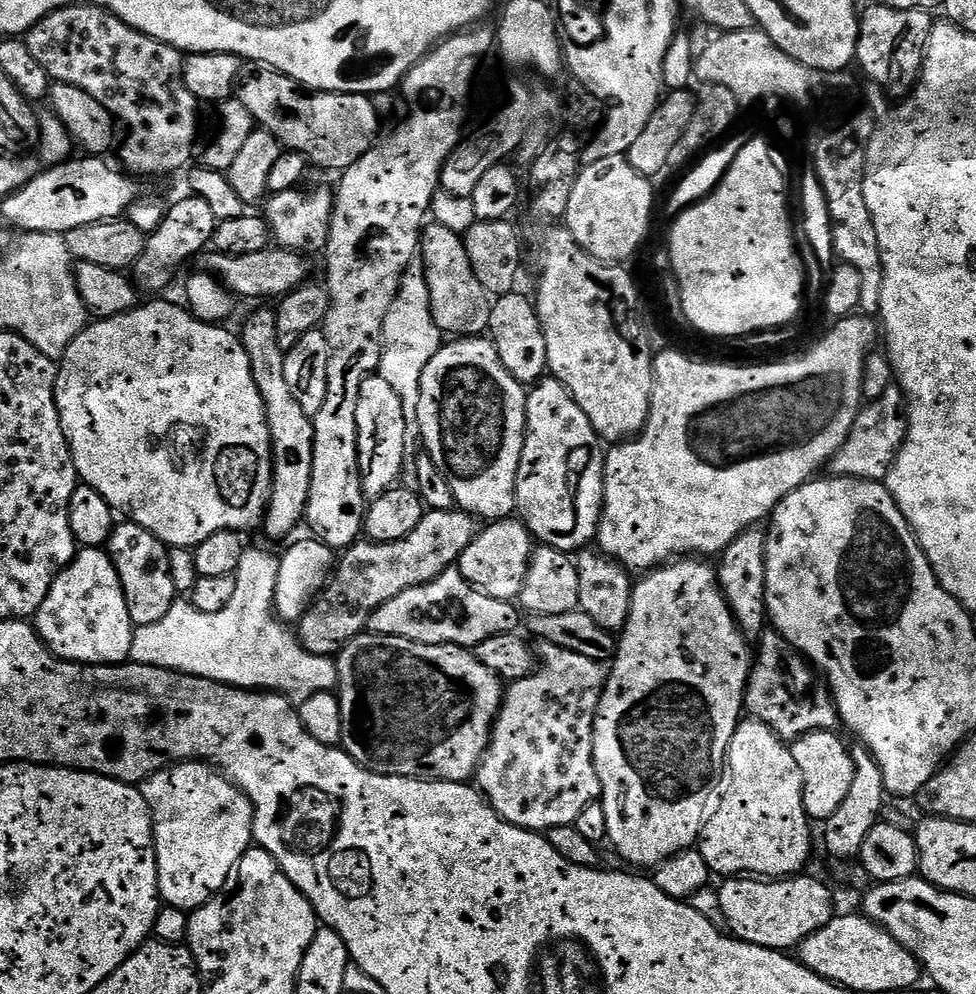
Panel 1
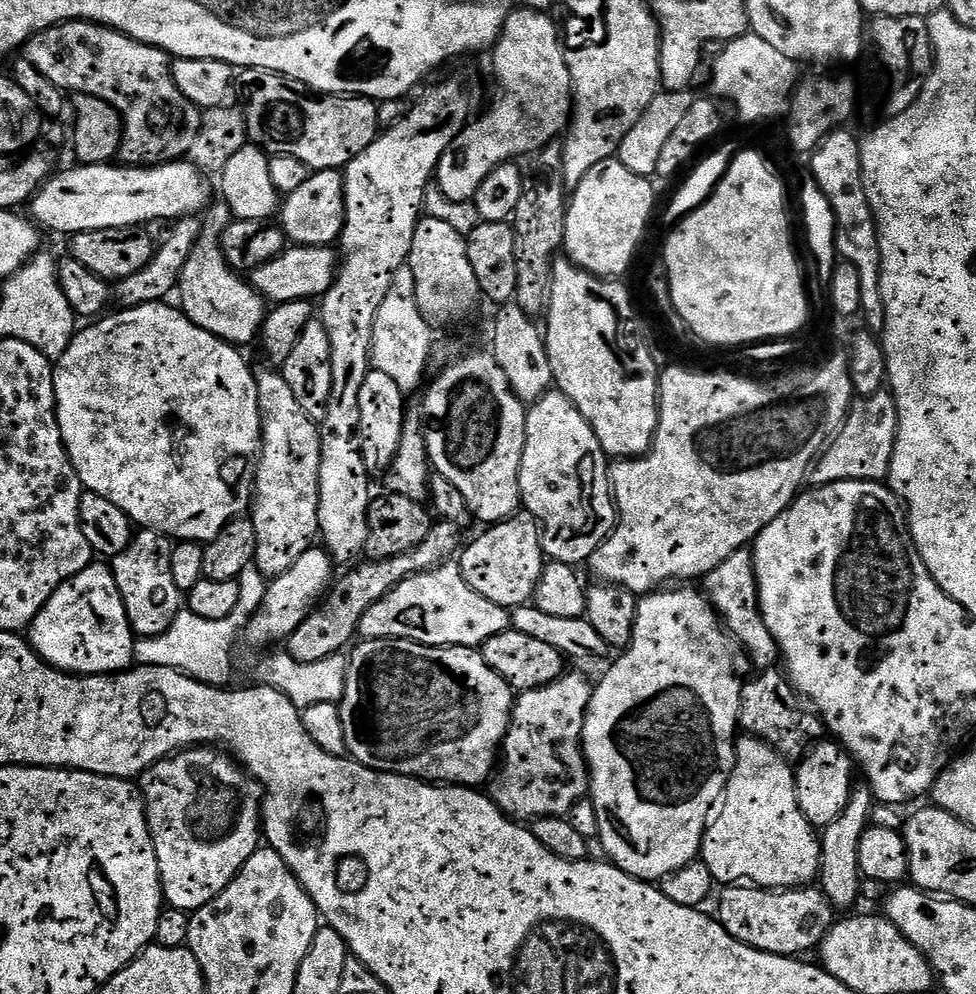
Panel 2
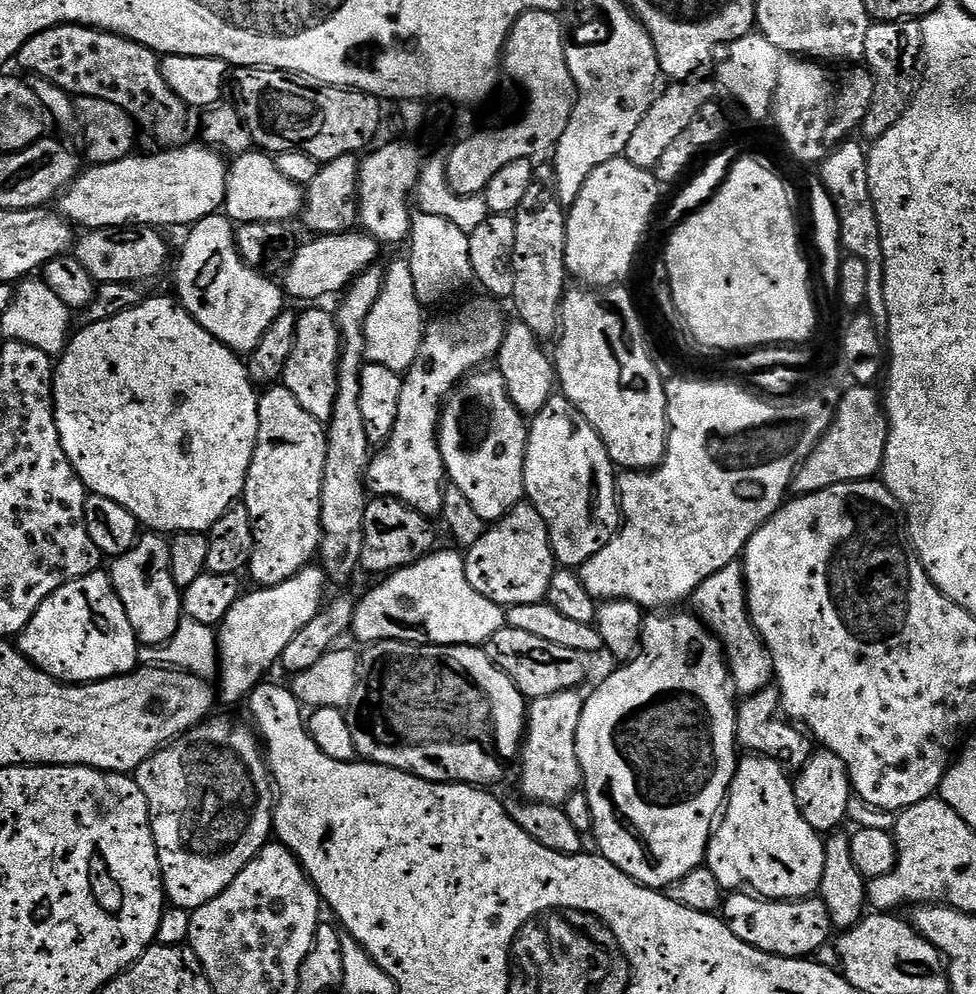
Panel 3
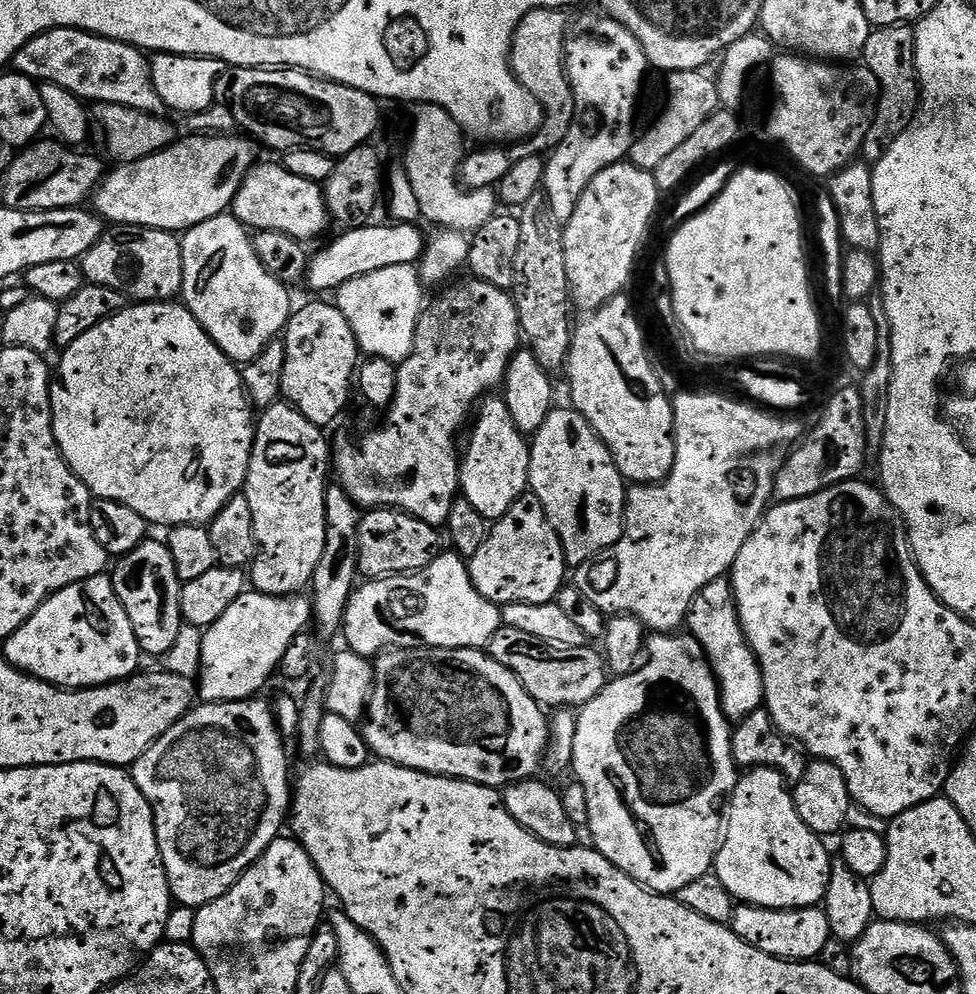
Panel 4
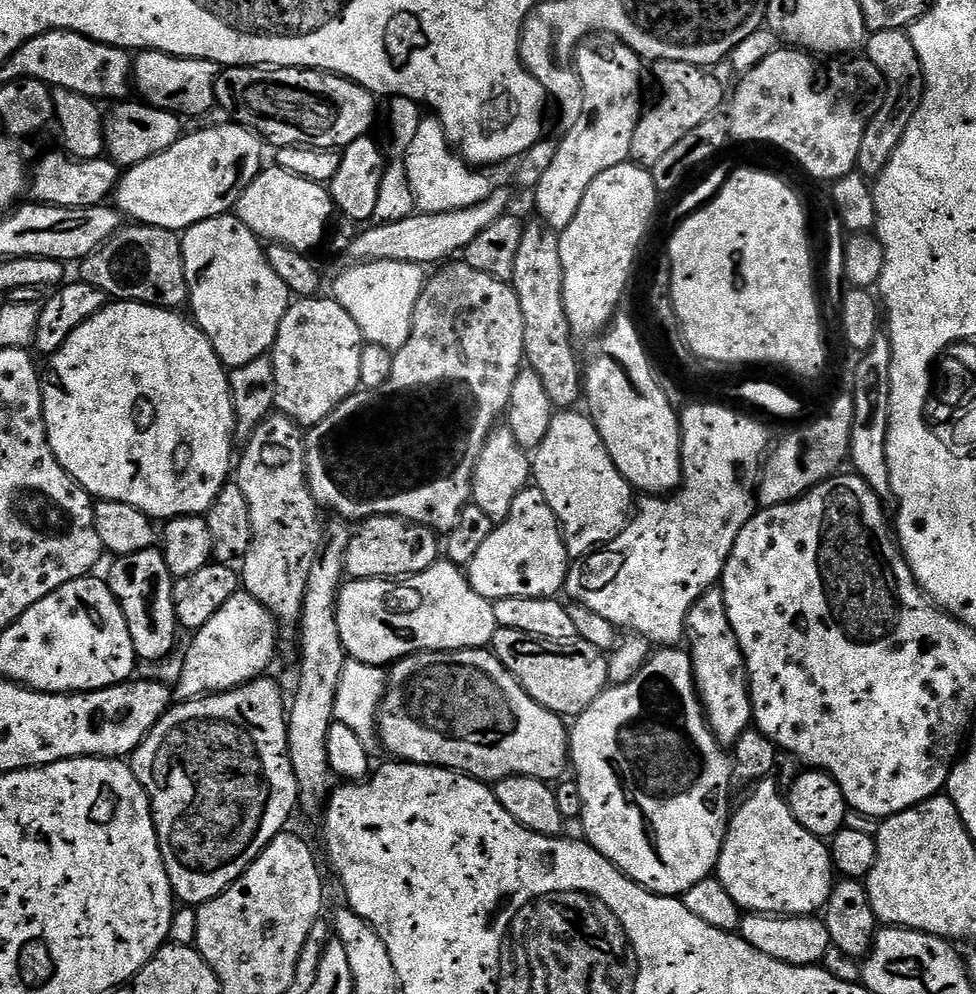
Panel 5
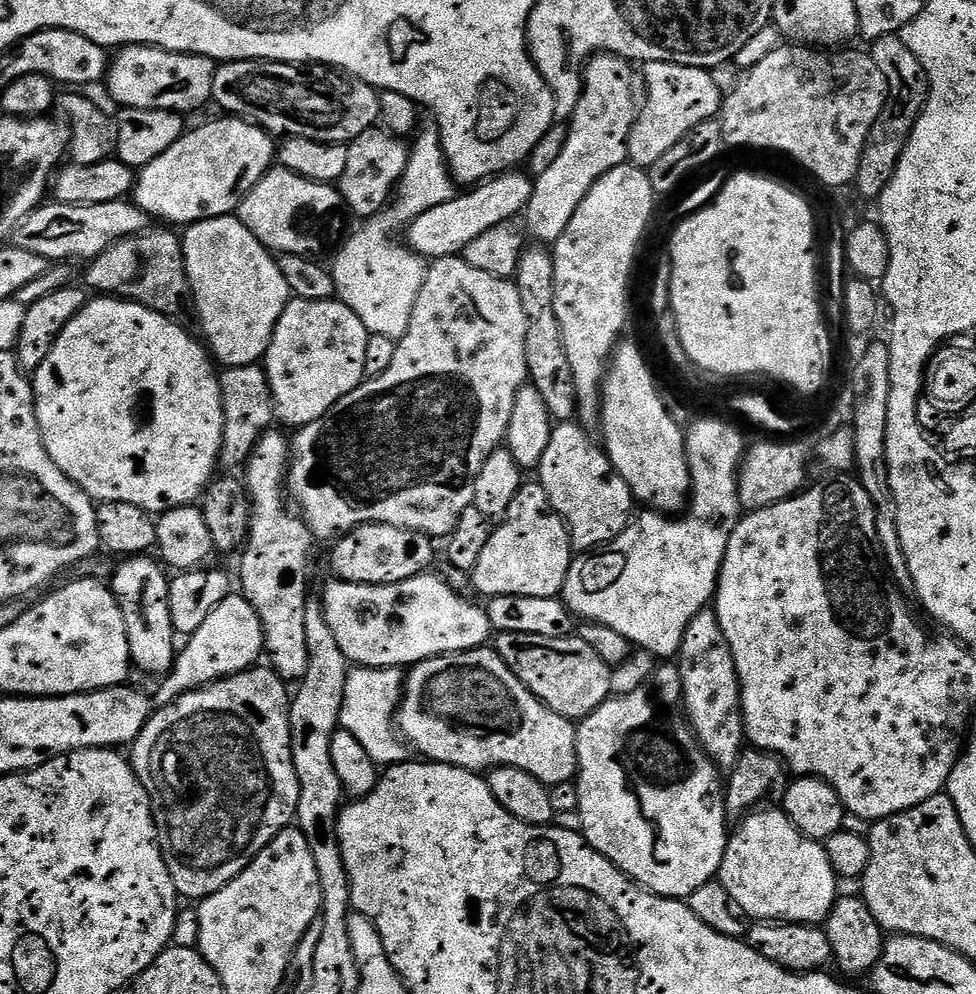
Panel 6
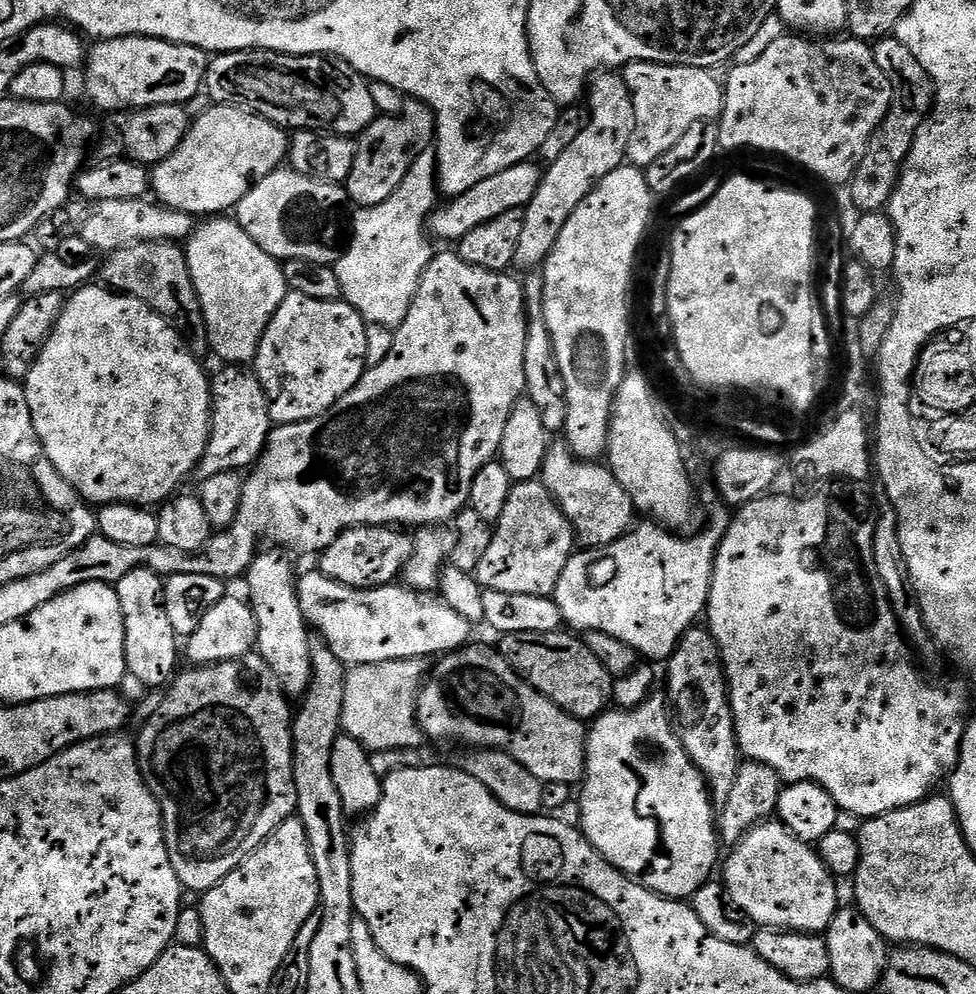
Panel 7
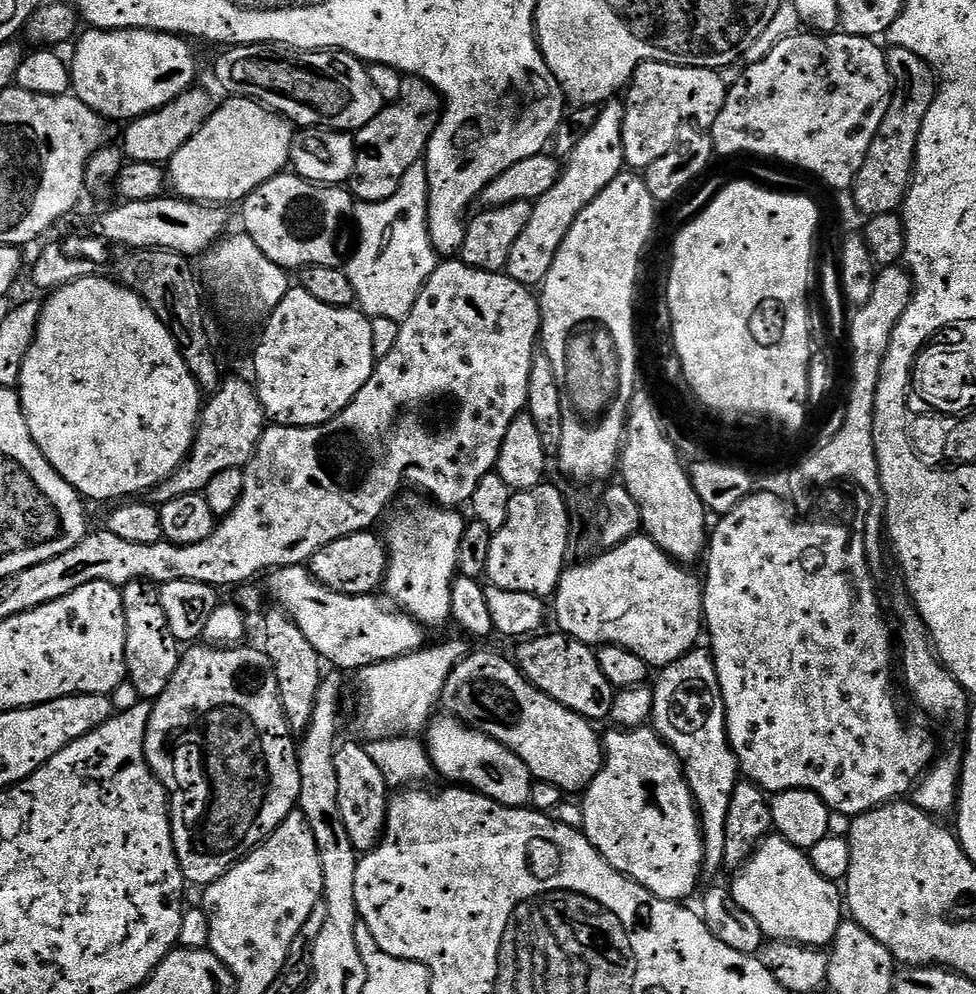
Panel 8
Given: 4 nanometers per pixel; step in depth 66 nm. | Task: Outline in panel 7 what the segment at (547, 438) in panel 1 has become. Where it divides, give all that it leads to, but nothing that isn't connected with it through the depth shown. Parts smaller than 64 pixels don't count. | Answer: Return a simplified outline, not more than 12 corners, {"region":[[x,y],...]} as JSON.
{"region":[[553,443],[542,479],[585,549],[633,527],[611,468]]}

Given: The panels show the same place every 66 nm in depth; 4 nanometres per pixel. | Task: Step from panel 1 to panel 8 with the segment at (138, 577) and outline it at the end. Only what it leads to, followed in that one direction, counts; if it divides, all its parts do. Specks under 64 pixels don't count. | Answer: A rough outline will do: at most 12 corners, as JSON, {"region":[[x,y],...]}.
{"region":[[123,585],[126,680],[154,702],[180,664],[157,585]]}

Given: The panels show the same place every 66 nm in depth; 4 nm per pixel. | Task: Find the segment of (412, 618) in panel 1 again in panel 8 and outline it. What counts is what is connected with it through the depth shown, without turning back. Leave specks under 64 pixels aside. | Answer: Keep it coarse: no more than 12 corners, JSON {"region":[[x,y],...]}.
{"region":[[298,564],[275,603],[321,661],[359,670],[425,647],[379,595],[338,594]]}

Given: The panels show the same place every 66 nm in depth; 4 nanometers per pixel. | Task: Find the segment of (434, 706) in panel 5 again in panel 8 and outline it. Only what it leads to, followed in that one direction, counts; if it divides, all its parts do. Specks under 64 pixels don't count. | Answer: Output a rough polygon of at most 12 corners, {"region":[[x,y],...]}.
{"region":[[469,651],[443,711],[583,793],[601,733],[509,657]]}

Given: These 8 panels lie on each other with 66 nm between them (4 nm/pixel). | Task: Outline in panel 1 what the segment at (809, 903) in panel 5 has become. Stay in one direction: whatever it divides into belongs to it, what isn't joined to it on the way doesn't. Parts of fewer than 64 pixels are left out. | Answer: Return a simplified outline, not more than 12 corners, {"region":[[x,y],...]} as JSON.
{"region":[[741,719],[698,841],[720,878],[791,878],[812,856],[802,770]]}

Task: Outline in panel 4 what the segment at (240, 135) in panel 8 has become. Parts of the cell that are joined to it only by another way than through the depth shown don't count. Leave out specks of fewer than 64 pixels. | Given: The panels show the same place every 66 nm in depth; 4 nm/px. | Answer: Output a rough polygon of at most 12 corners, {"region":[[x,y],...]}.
{"region":[[180,138],[94,193],[116,226],[177,234],[227,213],[247,139]]}

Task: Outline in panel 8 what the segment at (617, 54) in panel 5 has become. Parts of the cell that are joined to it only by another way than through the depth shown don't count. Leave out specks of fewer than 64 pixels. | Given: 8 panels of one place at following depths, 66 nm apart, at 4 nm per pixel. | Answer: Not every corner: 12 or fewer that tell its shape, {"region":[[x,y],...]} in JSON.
{"region":[[608,102],[532,204],[506,275],[543,285],[578,214],[625,171]]}

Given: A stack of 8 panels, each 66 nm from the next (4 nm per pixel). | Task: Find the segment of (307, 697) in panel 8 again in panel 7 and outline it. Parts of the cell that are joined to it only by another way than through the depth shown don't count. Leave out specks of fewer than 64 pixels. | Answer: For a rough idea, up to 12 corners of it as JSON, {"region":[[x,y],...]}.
{"region":[[283,551],[246,573],[255,647],[285,696],[312,682],[310,625]]}

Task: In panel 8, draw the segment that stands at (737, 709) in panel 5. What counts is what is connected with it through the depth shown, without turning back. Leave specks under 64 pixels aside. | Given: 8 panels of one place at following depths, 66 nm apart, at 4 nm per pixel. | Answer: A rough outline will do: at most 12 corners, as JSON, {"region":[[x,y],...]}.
{"region":[[711,651],[659,669],[651,727],[684,767],[724,868],[726,813],[742,773]]}

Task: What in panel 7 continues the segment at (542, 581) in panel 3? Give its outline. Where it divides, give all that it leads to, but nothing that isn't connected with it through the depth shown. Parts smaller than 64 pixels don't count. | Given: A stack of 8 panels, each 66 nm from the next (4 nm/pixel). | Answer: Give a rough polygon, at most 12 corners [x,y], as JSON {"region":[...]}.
{"region":[[543,479],[513,483],[483,588],[552,596],[572,524]]}

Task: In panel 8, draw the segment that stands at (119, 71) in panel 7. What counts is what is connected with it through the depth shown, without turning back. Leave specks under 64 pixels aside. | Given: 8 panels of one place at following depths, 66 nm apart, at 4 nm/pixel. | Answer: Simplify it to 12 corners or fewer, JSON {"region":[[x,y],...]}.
{"region":[[88,30],[72,92],[137,120],[197,83],[185,37]]}

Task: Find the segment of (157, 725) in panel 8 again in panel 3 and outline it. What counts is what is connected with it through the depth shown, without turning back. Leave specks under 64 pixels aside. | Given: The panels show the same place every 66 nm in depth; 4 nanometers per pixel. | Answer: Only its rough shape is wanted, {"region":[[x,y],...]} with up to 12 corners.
{"region":[[209,718],[134,773],[165,897],[200,908],[264,849],[274,781]]}

